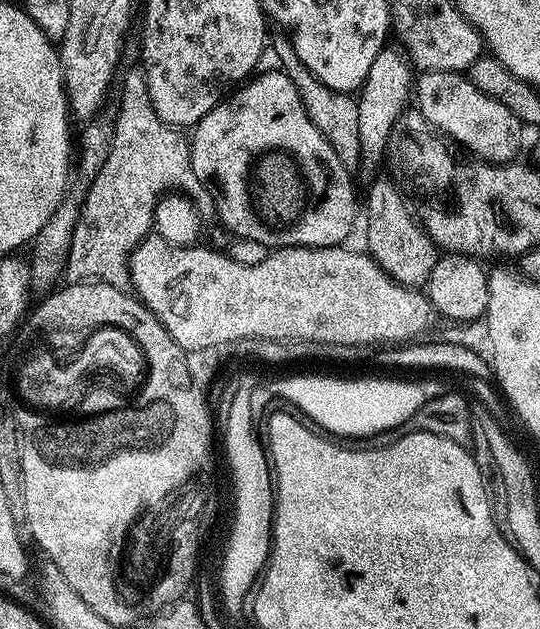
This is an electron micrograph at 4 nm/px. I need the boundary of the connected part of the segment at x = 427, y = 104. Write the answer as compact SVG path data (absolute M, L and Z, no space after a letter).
M422 72L415 81L415 105L438 133L448 138L450 142L470 149L473 152L470 154L474 158L490 163L509 163L516 158L513 156L516 155L517 148L521 145L521 132L523 132L521 121L515 119L515 115L511 115L511 111L507 111L507 107L503 107L503 103L483 95L483 91L479 91L479 87L475 87L469 82L468 76L461 73Z

